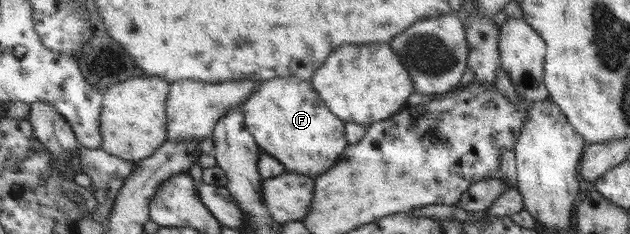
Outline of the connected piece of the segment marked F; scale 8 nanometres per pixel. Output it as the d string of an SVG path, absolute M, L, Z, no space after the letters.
M296 76L263 80L246 98L242 110L246 127L263 152L273 155L288 172L317 178L332 168L350 145L345 121L324 103L311 81Z

